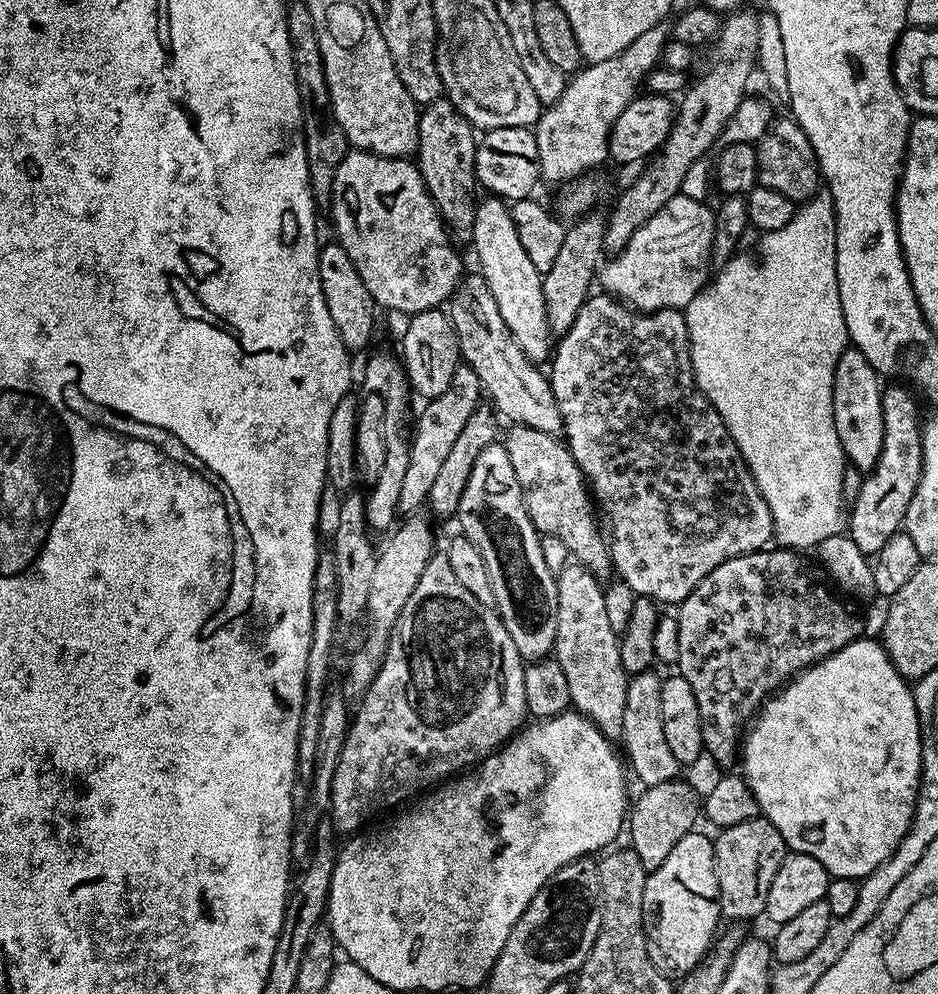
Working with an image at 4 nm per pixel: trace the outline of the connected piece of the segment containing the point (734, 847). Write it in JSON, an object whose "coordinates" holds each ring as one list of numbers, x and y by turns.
{"coordinates":[[763,815,756,816,746,822,738,822,738,826,723,829,715,837,716,873,720,887,720,914,725,921,752,920,764,916,766,894,770,894,770,882,774,882,774,874,778,874,778,866,782,866,784,857,790,849,778,834,778,830]]}

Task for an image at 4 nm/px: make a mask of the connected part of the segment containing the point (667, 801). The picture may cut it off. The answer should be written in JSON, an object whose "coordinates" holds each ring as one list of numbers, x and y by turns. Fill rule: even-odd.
{"coordinates":[[677,778,670,782,658,782,658,786,644,788,641,793,637,800,635,797,631,805,630,815,626,820,626,836,628,832,629,838,632,839,630,847,638,854,638,859,641,860,644,869,647,872,653,872,655,868,662,866,662,862,666,862,666,857,669,856,670,850,674,850,674,846,678,846,678,841,686,838,686,834,697,827,696,819,701,819,702,816,702,796,701,793,696,793,684,781,684,778]]}

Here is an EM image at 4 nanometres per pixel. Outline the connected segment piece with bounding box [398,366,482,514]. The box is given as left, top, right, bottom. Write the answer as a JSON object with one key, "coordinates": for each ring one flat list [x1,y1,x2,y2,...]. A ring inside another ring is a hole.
{"coordinates":[[458,366,454,370,454,378,450,378,450,386,446,386,442,394,423,405,425,408,421,410,420,417,417,420,415,417,414,420,410,462,406,465,402,494,398,494,401,513,412,514,423,509,420,507,425,507,428,492,434,486,434,478,438,478,438,469,442,467,442,462,446,462,446,457,454,447,458,434,462,434,466,422,470,422,470,414,474,414,474,410,481,407,480,396,482,398,478,374,474,374,470,367]]}

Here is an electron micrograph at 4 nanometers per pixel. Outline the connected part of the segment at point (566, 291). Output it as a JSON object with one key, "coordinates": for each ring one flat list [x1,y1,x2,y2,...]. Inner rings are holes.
{"coordinates":[[593,210,585,216,575,219,564,231,561,250,550,270,543,273,544,297,546,298,546,322,553,337,565,336,578,318,578,310,588,300,594,288,604,256,605,215],[600,258,602,259,600,260],[593,284,593,288,592,288]]}

